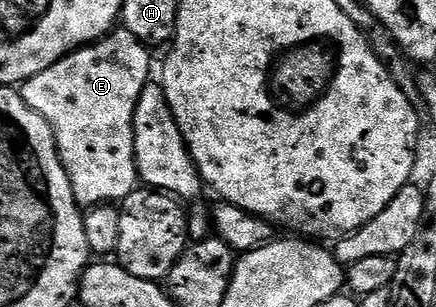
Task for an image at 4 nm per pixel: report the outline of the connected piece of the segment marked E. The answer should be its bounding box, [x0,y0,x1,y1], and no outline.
[20,28,150,208]

